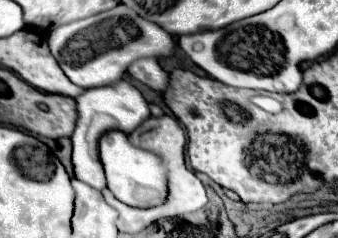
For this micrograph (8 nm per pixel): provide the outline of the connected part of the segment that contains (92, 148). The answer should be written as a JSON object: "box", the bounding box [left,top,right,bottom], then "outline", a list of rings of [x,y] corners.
{"box":[71,80,151,190],"outline":[[[121,80],[115,86],[85,90],[81,94],[81,98],[77,98],[77,112],[79,112],[79,120],[77,120],[77,128],[71,136],[75,178],[97,190],[103,190],[105,174],[103,174],[99,150],[97,150],[97,140],[109,130],[121,130],[125,134],[131,134],[137,126],[141,126],[151,116],[149,106],[147,106],[147,100],[143,98],[143,94],[139,94],[139,90],[131,82]]]}

